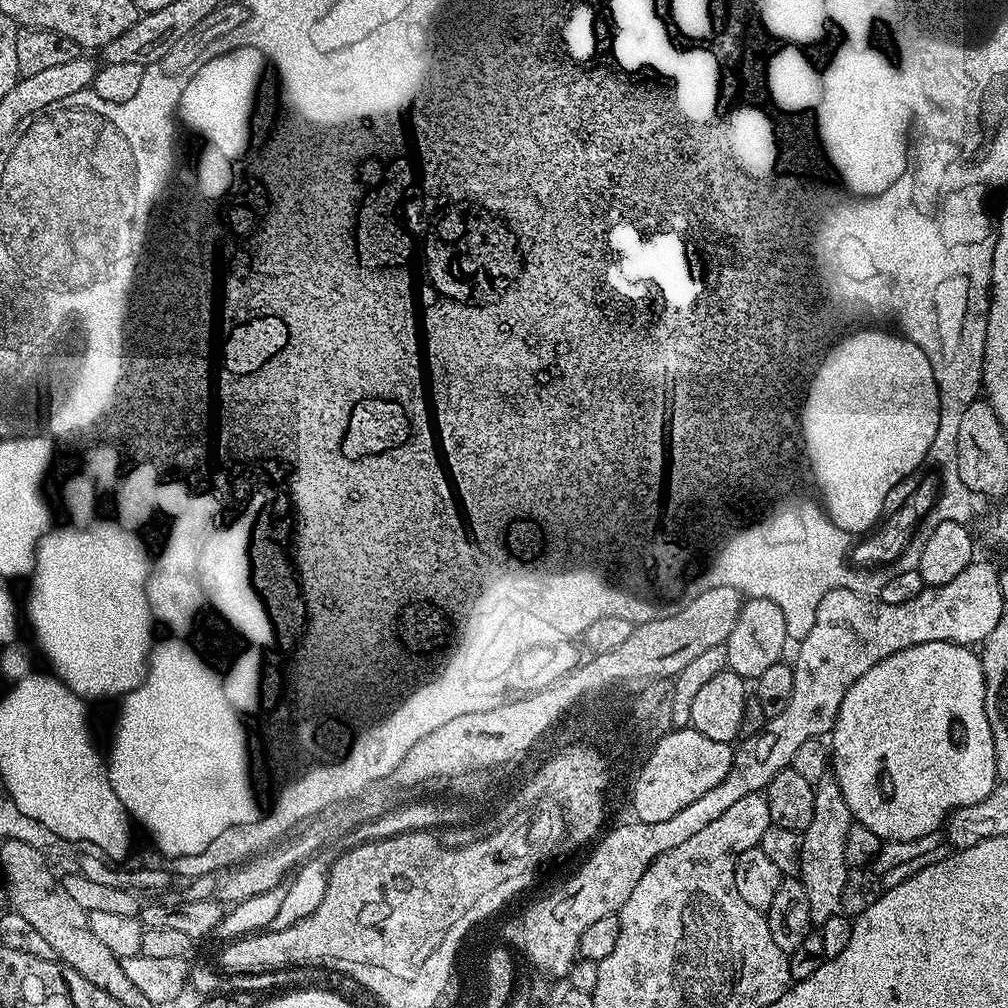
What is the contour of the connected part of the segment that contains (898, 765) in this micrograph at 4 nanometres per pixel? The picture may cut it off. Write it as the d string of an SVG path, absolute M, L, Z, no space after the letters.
M922 642L922 646L910 646L906 650L898 650L898 654L890 654L890 658L882 658L878 666L870 666L850 690L842 698L842 706L838 706L836 721L830 733L830 772L836 777L838 786L842 786L842 798L846 798L846 806L850 806L852 819L857 824L866 826L866 830L874 830L881 841L888 840L920 840L931 832L945 827L949 816L958 808L974 806L995 790L998 783L996 775L996 755L994 754L994 734L990 734L990 722L986 718L986 686L984 671L979 655L971 647L950 642Z

